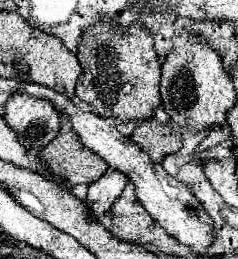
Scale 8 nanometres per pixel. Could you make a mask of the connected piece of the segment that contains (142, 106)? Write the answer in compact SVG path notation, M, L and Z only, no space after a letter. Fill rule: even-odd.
M99 16L95 24L85 28L83 40L79 42L79 64L83 68L83 76L77 84L77 98L87 102L93 112L101 118L113 118L117 124L125 124L131 120L147 120L155 114L157 106L159 106L159 76L161 76L161 66L159 66L159 58L155 54L153 48L153 38L149 32L145 32L145 28L141 24L133 24L129 28L125 28L125 32L113 32L111 22L115 16Z

